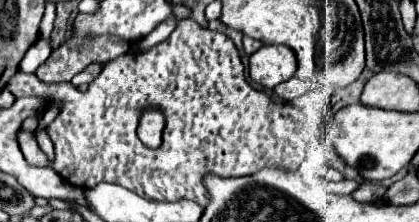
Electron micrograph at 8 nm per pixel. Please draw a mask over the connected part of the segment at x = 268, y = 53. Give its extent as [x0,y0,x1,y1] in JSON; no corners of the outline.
[250,46,296,90]

